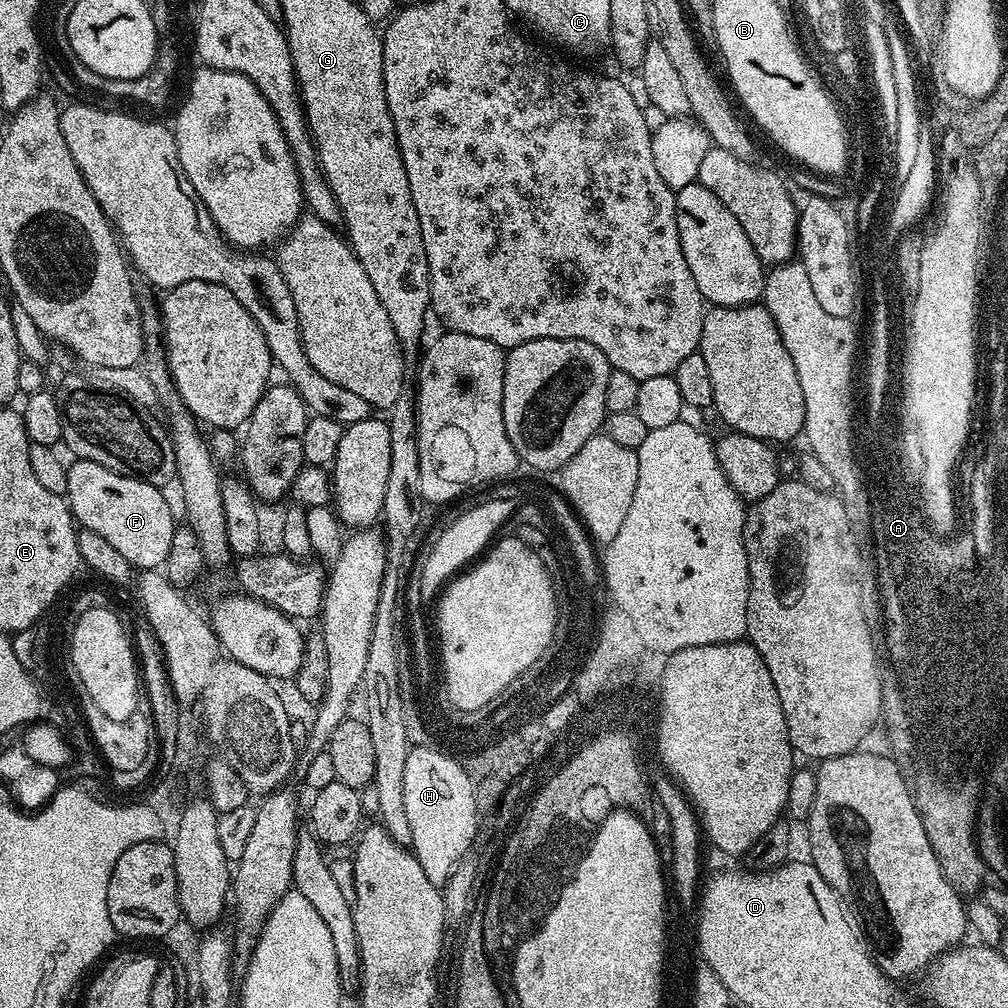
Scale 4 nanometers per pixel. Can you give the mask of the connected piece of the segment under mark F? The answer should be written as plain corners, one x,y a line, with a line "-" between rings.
79,458
73,459
71,462
73,464
67,465
66,499
68,508
72,511
73,521
80,528
94,530
94,534
106,538
106,542
110,542
110,546
114,546
114,550
118,550
118,554
122,554
122,558
126,558
126,562
130,562
133,569
159,569
164,566
167,556
170,554
171,539
174,538
178,527
178,521
172,517
172,508
168,505
167,498
164,497
165,493
154,487
153,484
147,484
145,480
135,480
133,476
123,476
98,462

